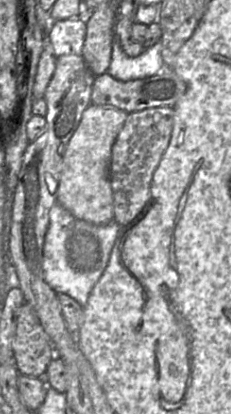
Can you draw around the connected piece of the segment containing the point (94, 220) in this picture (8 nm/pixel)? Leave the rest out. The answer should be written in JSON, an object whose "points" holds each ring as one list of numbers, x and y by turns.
{"points":[[90,104,65,149,56,199,77,219,95,225,113,220,110,179,112,147,127,115,127,112,113,106]]}

